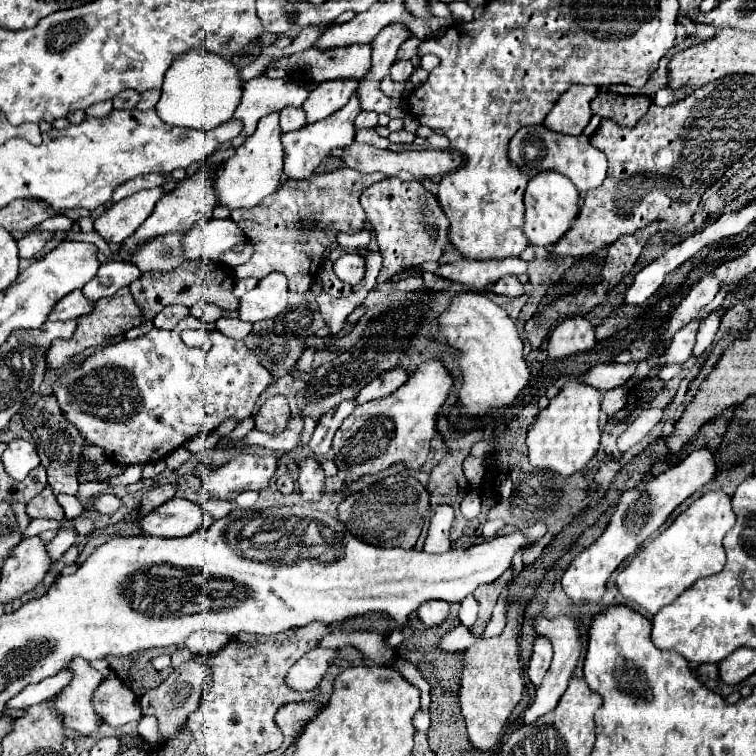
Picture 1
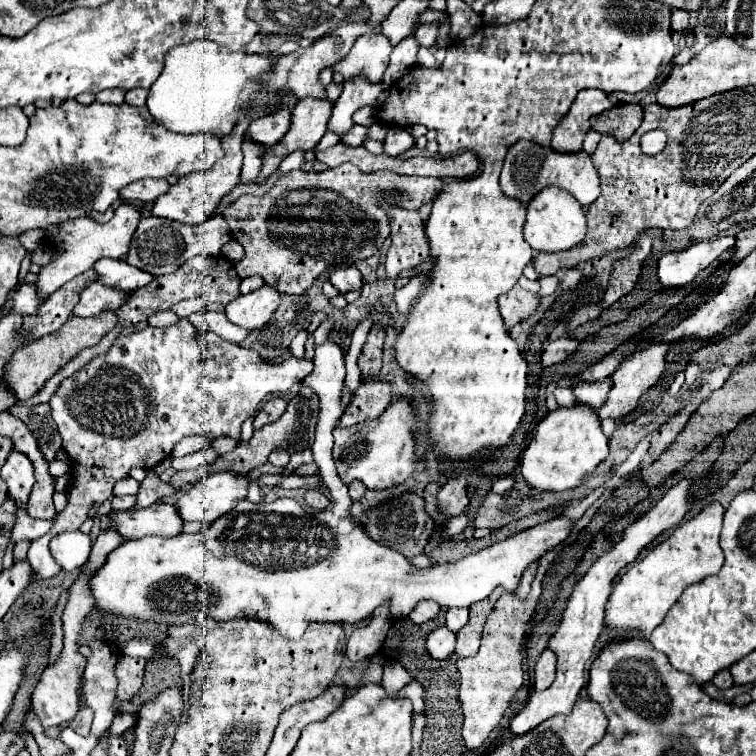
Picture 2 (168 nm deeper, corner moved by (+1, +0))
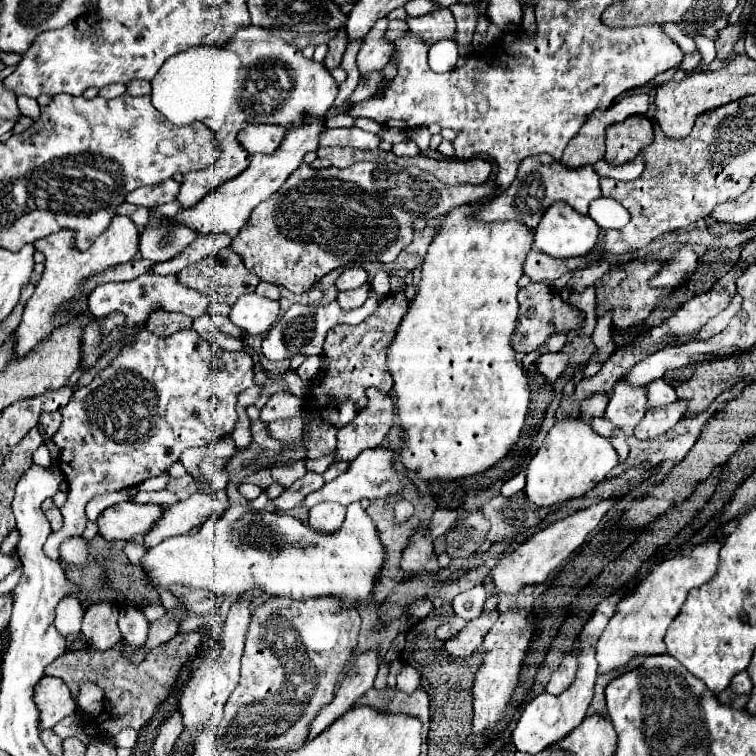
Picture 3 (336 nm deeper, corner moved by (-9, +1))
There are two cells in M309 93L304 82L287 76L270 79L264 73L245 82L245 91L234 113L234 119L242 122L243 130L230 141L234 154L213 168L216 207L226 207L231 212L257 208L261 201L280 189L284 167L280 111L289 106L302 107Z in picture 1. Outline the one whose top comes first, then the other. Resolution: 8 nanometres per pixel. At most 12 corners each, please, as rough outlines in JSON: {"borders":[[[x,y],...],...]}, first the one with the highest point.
{"borders":[[[264,73],[246,81],[234,119],[241,145],[261,118],[289,106],[302,107],[304,82]],[[280,112],[213,168],[216,207],[253,209],[280,189]]]}

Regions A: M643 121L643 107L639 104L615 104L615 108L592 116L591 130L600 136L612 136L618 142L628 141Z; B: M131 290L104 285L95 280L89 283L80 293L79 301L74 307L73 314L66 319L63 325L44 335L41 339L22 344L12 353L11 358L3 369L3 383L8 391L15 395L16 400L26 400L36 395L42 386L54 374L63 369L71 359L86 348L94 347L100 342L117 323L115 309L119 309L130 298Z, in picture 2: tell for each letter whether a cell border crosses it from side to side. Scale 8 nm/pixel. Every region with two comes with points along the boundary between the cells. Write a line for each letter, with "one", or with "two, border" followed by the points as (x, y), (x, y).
A: one
B: two, border (114, 311), (102, 311), (96, 315), (86, 317), (72, 314)

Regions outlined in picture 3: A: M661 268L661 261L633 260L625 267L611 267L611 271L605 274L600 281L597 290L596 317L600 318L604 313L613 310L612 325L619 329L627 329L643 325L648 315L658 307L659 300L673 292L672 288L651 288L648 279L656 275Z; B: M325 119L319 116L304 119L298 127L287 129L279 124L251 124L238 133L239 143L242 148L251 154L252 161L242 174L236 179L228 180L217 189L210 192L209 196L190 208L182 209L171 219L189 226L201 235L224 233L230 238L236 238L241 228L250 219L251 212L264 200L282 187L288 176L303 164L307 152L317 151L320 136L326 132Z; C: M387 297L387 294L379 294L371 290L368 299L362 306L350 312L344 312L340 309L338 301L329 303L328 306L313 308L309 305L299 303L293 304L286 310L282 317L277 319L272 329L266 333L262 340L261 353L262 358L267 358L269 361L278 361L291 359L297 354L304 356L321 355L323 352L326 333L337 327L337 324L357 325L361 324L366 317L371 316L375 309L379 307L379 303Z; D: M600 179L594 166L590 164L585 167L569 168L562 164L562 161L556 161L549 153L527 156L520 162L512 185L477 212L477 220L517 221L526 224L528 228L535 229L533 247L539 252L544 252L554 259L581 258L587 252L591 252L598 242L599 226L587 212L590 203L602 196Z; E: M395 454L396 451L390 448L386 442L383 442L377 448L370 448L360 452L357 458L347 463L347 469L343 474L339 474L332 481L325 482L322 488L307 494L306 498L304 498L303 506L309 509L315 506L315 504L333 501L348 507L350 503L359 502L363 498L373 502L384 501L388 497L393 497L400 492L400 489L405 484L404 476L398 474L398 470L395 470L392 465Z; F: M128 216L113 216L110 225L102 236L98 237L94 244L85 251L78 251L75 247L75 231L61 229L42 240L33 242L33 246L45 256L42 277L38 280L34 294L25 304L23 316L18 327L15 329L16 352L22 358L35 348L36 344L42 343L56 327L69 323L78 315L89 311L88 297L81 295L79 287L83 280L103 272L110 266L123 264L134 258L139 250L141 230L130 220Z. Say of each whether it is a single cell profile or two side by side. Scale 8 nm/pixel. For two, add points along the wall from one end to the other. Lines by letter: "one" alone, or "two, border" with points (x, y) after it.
A: one
B: two, border (288, 129), (273, 152), (252, 155)
C: one
D: two, border (586, 213), (581, 213), (568, 203), (557, 200), (543, 212), (535, 229)
E: one
F: one

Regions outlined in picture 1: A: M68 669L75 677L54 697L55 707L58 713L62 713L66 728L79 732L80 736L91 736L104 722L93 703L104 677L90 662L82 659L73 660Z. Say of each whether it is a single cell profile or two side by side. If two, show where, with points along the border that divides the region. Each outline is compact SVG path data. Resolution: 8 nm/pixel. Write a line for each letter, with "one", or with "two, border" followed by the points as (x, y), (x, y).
A: one

